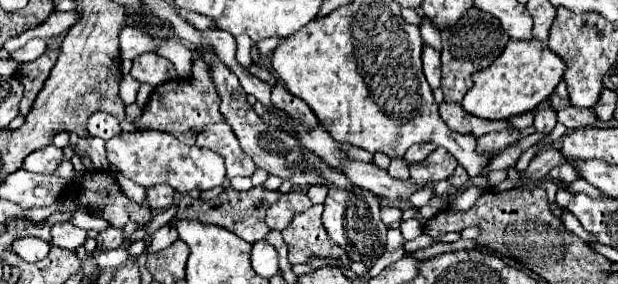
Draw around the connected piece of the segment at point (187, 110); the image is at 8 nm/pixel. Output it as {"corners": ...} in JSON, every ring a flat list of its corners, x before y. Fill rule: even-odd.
{"corners":[[195,60,193,74,189,78,169,80,151,92,151,96,143,108,143,116,135,124,135,128,139,128,139,130,145,130,145,128,163,130,163,132,173,134,181,142,195,144,197,134,205,126,211,126,211,124,217,124,223,120,225,118,219,112,219,96,215,94,215,86,211,86,211,78,207,74,207,64,203,60]]}

